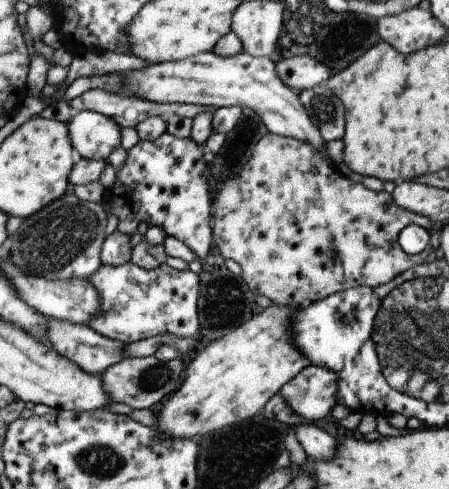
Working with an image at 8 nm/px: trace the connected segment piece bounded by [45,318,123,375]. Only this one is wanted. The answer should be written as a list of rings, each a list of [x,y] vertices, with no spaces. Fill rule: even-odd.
[[[45,318],[45,324],[47,324],[45,334],[47,334],[53,350],[59,356],[74,362],[77,368],[83,370],[85,374],[99,375],[107,366],[116,364],[123,359],[123,354],[121,354],[123,343],[100,336],[97,332],[91,331],[91,328],[87,326],[75,326],[75,324],[63,322],[63,320],[55,320],[55,318]]]

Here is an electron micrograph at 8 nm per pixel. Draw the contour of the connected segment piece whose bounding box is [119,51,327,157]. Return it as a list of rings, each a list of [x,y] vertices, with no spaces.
[[[212,51],[203,52],[173,62],[148,63],[145,68],[119,73],[124,94],[147,98],[150,102],[184,103],[199,106],[237,107],[255,112],[268,133],[285,136],[309,144],[313,150],[327,157],[325,144],[317,126],[309,121],[298,96],[283,85],[268,57],[251,57],[241,52],[221,57]]]

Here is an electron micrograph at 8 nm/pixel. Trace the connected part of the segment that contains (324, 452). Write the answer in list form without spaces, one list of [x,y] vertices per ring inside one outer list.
[[[313,424],[297,425],[294,436],[309,460],[327,460],[335,450],[333,438]]]

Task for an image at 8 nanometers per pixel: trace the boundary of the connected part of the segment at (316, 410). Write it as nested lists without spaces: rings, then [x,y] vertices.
[[[308,366],[285,382],[277,394],[303,420],[329,416],[337,400],[337,376],[327,368]]]

